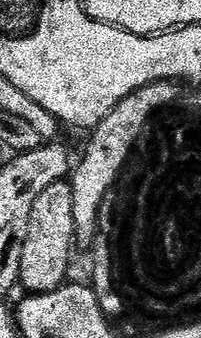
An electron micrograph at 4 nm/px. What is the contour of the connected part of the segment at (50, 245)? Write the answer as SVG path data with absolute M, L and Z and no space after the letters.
M69 180L54 182L34 201L23 242L20 283L28 293L53 291L69 278L68 262L72 259L75 231L73 221L73 187Z

